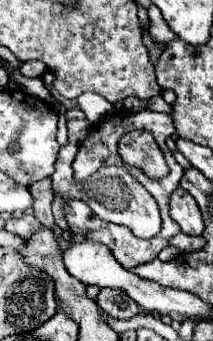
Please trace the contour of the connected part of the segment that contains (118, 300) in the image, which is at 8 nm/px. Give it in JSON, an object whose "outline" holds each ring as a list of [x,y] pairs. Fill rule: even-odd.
{"outline":[[[102,288],[96,302],[112,318],[132,318],[140,312],[138,304],[132,298],[128,298],[128,294],[122,290]]]}

